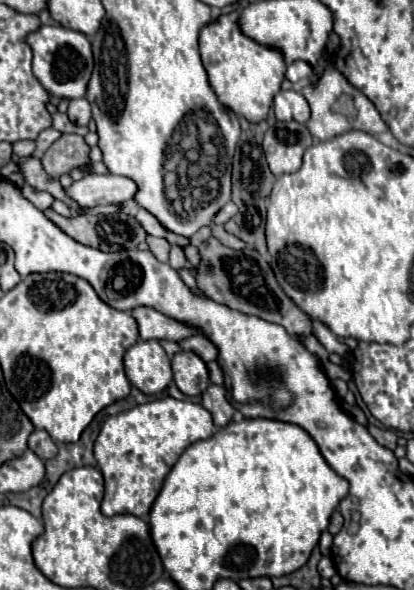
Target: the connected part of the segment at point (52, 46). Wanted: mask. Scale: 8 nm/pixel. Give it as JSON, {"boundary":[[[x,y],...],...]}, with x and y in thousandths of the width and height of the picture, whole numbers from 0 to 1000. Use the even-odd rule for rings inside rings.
{"boundary":[[[101,42],[87,56],[68,59],[68,73],[82,86],[77,120],[101,147],[135,164],[184,168],[208,161],[208,144],[222,124],[222,83],[203,56],[159,49],[150,42]]]}

